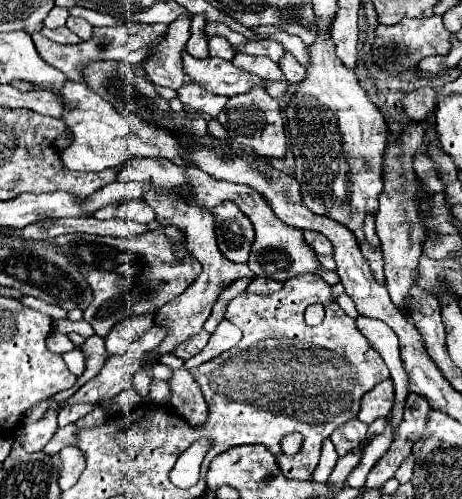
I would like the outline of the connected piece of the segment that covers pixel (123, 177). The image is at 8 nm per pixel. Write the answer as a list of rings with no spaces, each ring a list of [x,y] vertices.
[[[131,157],[121,165],[119,181],[153,181],[155,185],[181,185],[185,169],[161,157]]]

